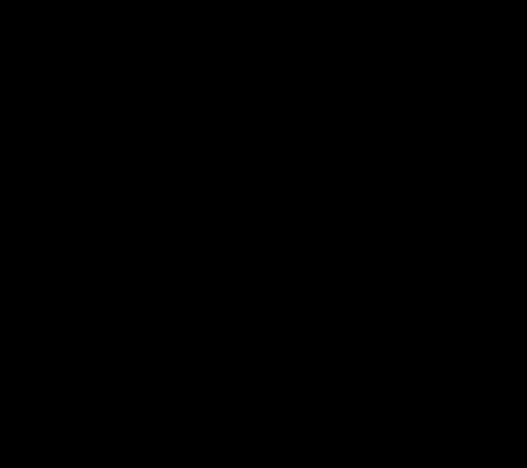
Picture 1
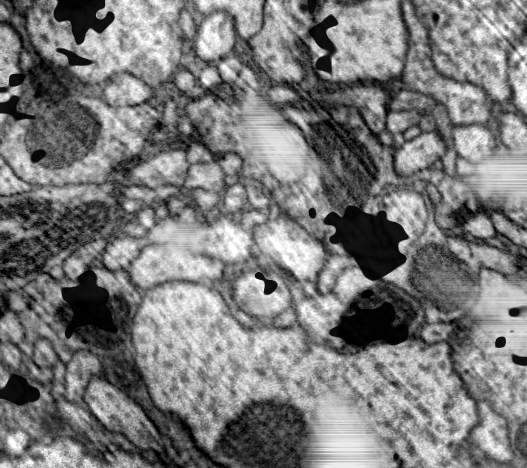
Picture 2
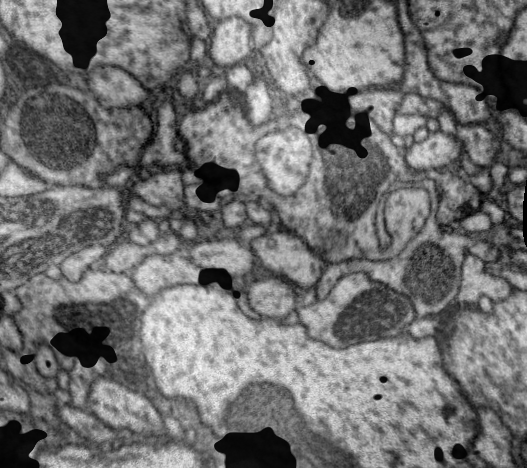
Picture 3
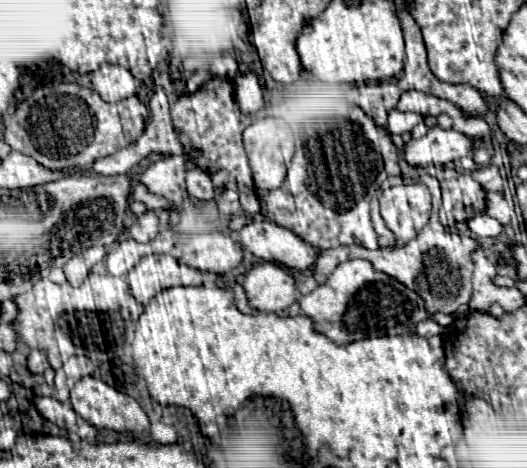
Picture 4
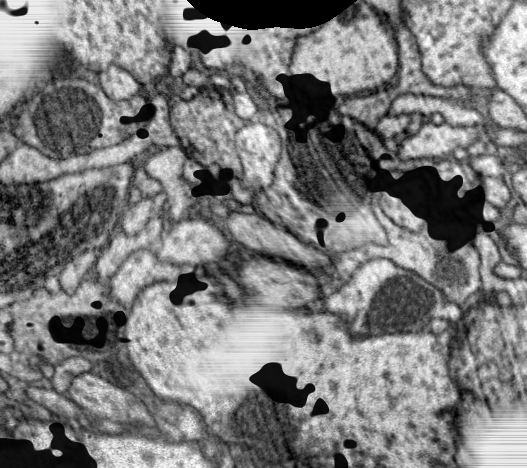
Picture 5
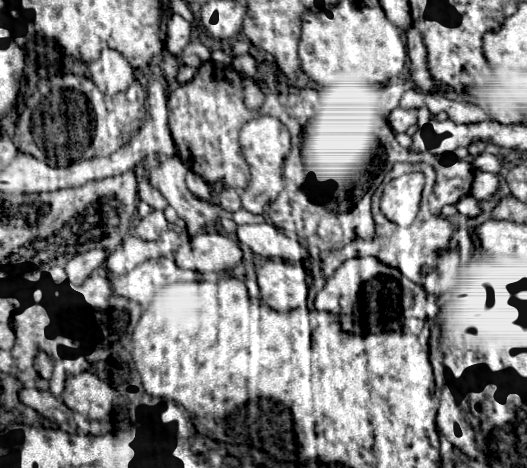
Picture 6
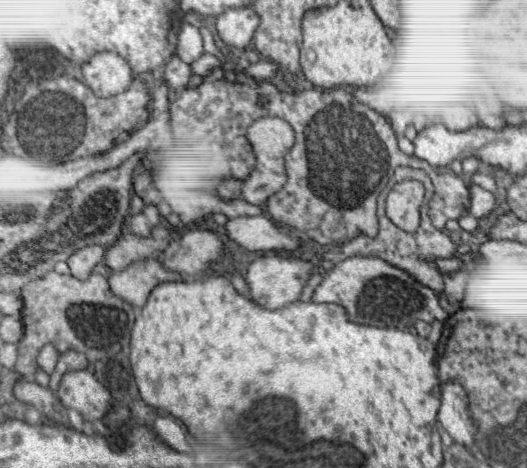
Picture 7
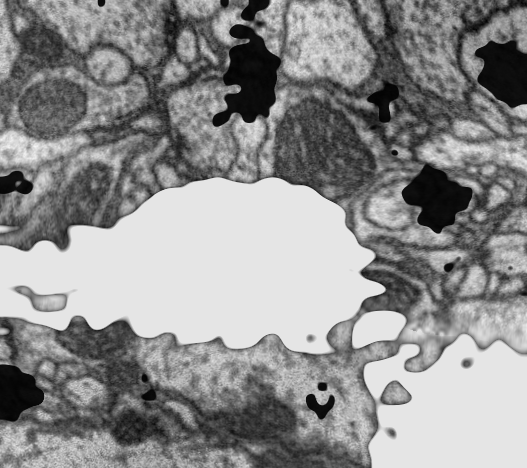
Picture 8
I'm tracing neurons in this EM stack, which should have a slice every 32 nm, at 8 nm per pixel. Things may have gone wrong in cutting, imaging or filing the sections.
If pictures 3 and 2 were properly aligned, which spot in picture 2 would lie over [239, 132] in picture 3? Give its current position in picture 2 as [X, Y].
[235, 116]

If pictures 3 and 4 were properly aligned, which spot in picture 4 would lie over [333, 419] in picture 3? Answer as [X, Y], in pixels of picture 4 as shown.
[340, 437]

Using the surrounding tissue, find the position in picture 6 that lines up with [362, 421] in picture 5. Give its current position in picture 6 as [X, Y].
[372, 432]

